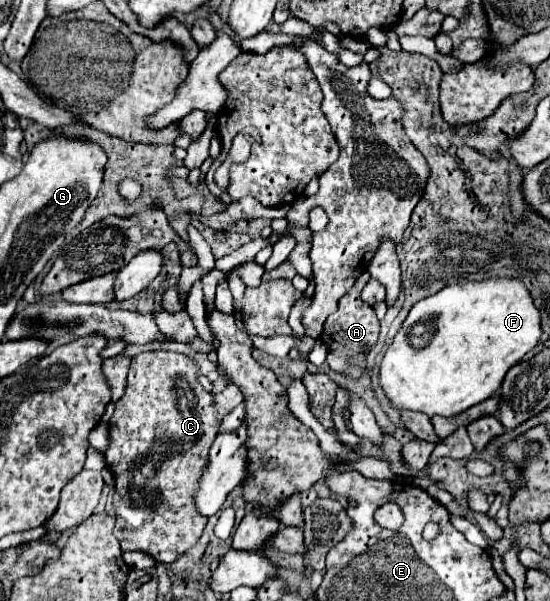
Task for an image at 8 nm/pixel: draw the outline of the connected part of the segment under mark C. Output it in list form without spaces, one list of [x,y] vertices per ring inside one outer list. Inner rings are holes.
[[[149,350],[131,358],[125,394],[115,402],[115,414],[109,422],[111,444],[105,452],[107,466],[117,478],[113,494],[117,524],[113,532],[123,552],[141,550],[155,556],[159,562],[175,562],[199,542],[207,526],[207,518],[195,510],[195,490],[199,488],[199,478],[209,466],[209,450],[221,420],[243,402],[243,394],[235,384],[227,384],[219,394],[207,392],[199,384],[197,372],[197,362],[179,352]]]

